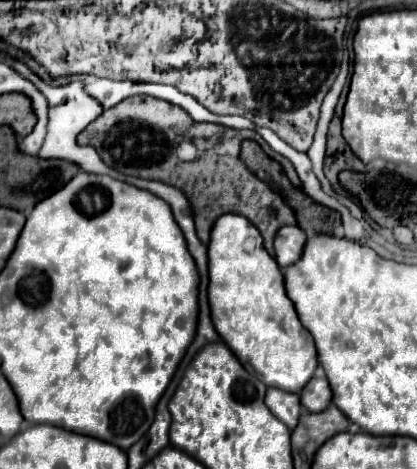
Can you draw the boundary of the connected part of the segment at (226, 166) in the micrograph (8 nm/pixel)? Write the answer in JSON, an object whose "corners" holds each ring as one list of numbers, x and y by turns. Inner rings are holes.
{"corners":[[133,96,121,100,117,106,103,110,79,136,79,146,93,146,101,160,127,176,139,176,147,180,159,180,169,186,183,190,189,198,197,236,203,244,209,242,209,232,213,220,221,214,235,212,249,218,265,240,265,250,273,256,273,238,281,226,295,224,293,210,283,202,283,198,273,192,265,182,261,182,249,168,241,162,239,150,243,140,255,140,261,148,277,162,285,162,285,158,269,148,269,144,253,130,233,130,219,124,197,124,193,122,185,110,173,106,165,100,149,98,149,96],[183,138,205,140,205,148,201,150,199,160,181,162,177,158,177,146]]}

